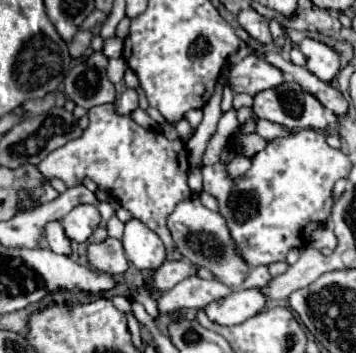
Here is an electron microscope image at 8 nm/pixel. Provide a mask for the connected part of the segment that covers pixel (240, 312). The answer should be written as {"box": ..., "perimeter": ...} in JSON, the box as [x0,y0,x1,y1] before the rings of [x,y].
{"box":[205,287,267,325],"perimeter":[[[239,287],[231,291],[227,297],[207,305],[205,311],[209,319],[219,325],[237,325],[247,321],[255,313],[263,311],[265,303],[267,303],[267,297],[259,293],[259,287],[253,287],[253,289]]]}

